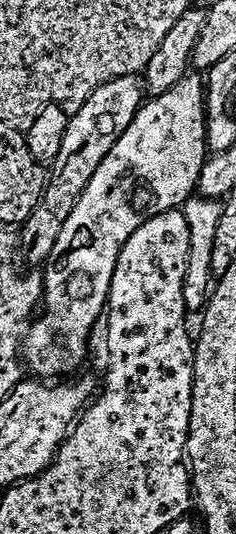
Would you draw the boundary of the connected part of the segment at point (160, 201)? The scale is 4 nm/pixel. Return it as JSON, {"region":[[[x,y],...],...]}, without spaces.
{"region":[[[194,74],[183,76],[160,96],[144,99],[139,105],[129,126],[125,126],[121,138],[117,138],[113,150],[109,150],[109,154],[101,158],[101,166],[93,170],[93,178],[89,178],[89,186],[85,186],[81,198],[77,198],[73,214],[65,218],[61,234],[57,234],[55,243],[58,255],[42,269],[41,311],[30,321],[21,341],[21,360],[26,367],[27,364],[31,367],[32,377],[67,378],[70,377],[67,376],[70,372],[80,371],[78,368],[87,360],[87,339],[90,338],[95,323],[98,320],[100,323],[107,307],[109,286],[121,246],[127,241],[129,234],[133,234],[133,230],[141,226],[141,222],[153,218],[158,212],[178,209],[196,191],[199,171],[209,152],[206,138],[205,84]]]}

